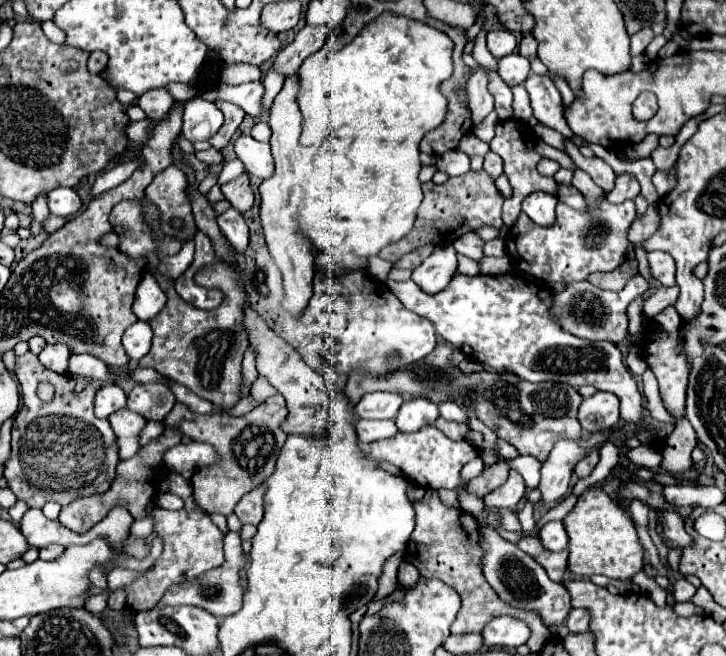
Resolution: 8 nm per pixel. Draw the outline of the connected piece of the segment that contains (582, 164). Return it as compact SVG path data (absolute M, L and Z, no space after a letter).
M568 141L568 143L566 143L566 153L568 153L568 155L570 155L570 159L574 161L574 165L578 165L582 171L586 171L586 173L592 177L592 181L594 181L596 185L600 185L606 193L608 193L608 191L612 191L616 175L614 175L612 167L610 167L608 163L604 163L604 161L602 161L602 159L598 159L598 157L594 157L594 159L584 157L572 141Z

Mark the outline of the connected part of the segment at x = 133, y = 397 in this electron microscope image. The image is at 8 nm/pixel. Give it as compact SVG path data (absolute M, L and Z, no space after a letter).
M138 383L128 393L128 409L140 413L148 421L162 421L174 407L176 397L172 389L164 383Z

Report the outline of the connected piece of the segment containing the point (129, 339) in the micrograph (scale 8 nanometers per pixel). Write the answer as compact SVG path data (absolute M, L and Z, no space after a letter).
M136 321L134 325L130 325L122 337L122 343L124 343L124 349L128 353L128 357L132 361L140 361L148 351L150 351L150 345L152 345L152 331L150 331L150 325L144 323L144 321Z

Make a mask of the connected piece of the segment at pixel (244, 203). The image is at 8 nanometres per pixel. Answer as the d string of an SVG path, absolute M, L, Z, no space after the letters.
M240 175L236 181L226 183L222 187L222 193L230 201L230 205L234 209L238 209L240 213L246 213L254 205L254 193L248 185L248 175Z

